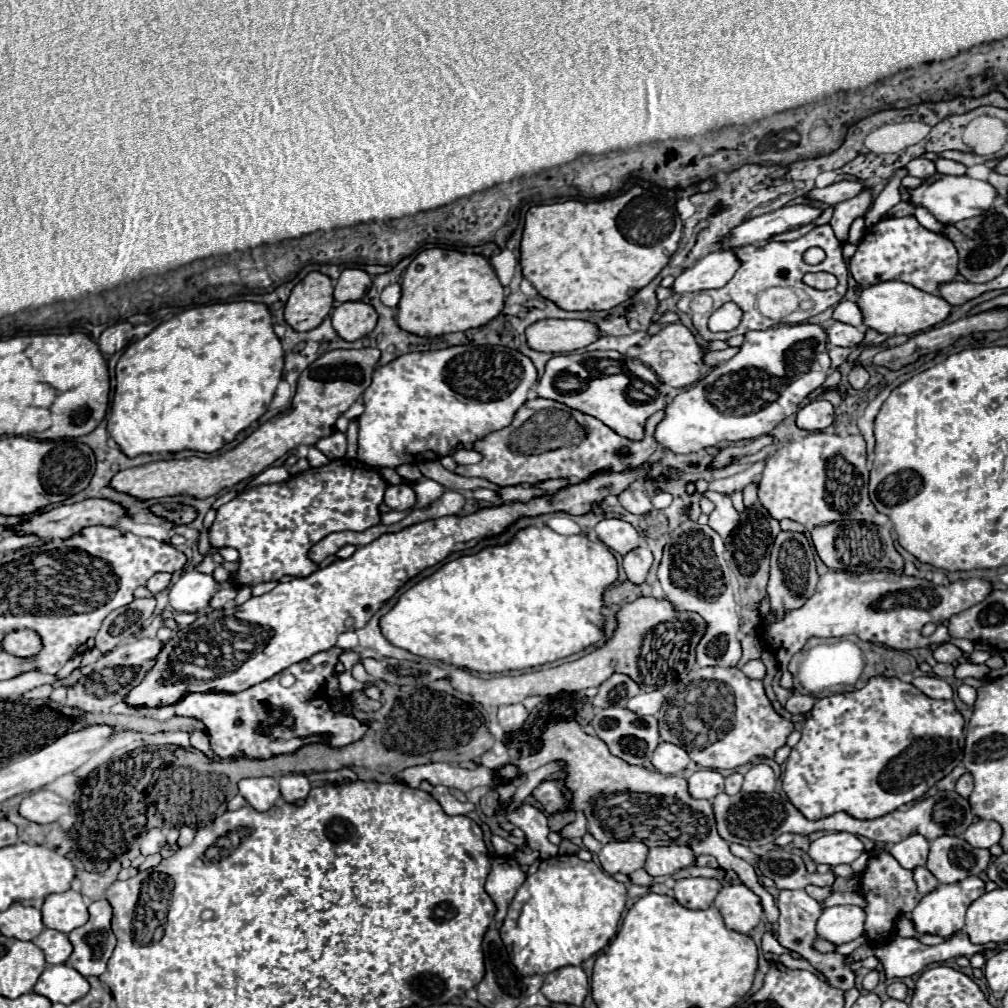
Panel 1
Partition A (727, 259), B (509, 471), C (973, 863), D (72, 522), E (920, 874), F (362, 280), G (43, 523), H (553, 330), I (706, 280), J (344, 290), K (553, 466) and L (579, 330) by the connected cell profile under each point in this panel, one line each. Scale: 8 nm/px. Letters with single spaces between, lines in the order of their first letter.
A I
B K
C
D G
E
F J
H L

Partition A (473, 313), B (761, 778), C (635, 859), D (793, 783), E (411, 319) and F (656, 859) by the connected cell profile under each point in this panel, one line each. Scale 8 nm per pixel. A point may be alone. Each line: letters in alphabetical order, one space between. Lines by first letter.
A E
B
C
D
F

